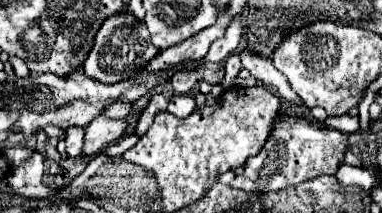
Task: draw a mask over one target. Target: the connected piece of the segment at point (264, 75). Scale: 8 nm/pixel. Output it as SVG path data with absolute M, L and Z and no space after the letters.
M244 49L240 53L242 65L252 73L252 77L256 77L260 83L272 87L276 91L278 97L302 105L302 99L290 89L290 83L284 79L284 75L272 65L272 59L266 57L258 57L258 53L250 53L250 49Z

